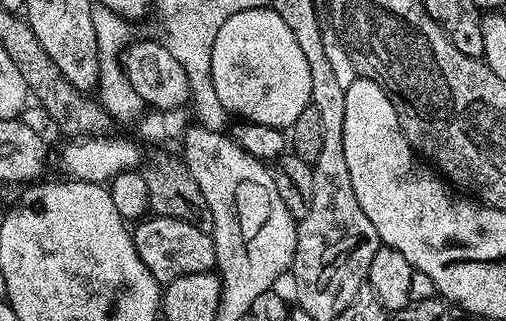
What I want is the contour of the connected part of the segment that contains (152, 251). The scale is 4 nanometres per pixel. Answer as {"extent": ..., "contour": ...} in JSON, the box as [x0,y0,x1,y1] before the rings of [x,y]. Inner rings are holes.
{"extent":[133,216,215,284],"contour":[[[147,216],[134,227],[133,237],[141,264],[153,272],[160,284],[177,280],[190,274],[206,274],[215,270],[215,241],[210,233],[180,218]]]}

